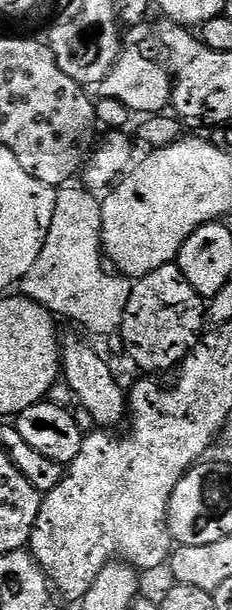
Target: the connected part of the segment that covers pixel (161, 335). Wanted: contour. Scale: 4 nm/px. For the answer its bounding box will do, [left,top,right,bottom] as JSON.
[120,263,208,374]

